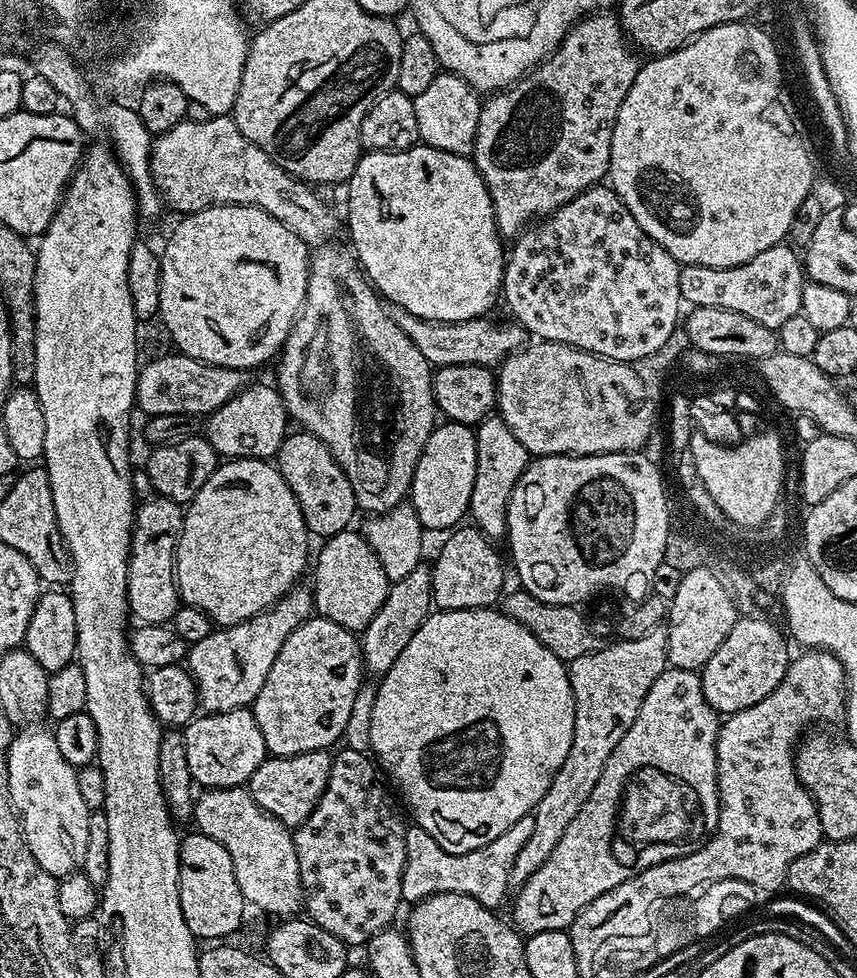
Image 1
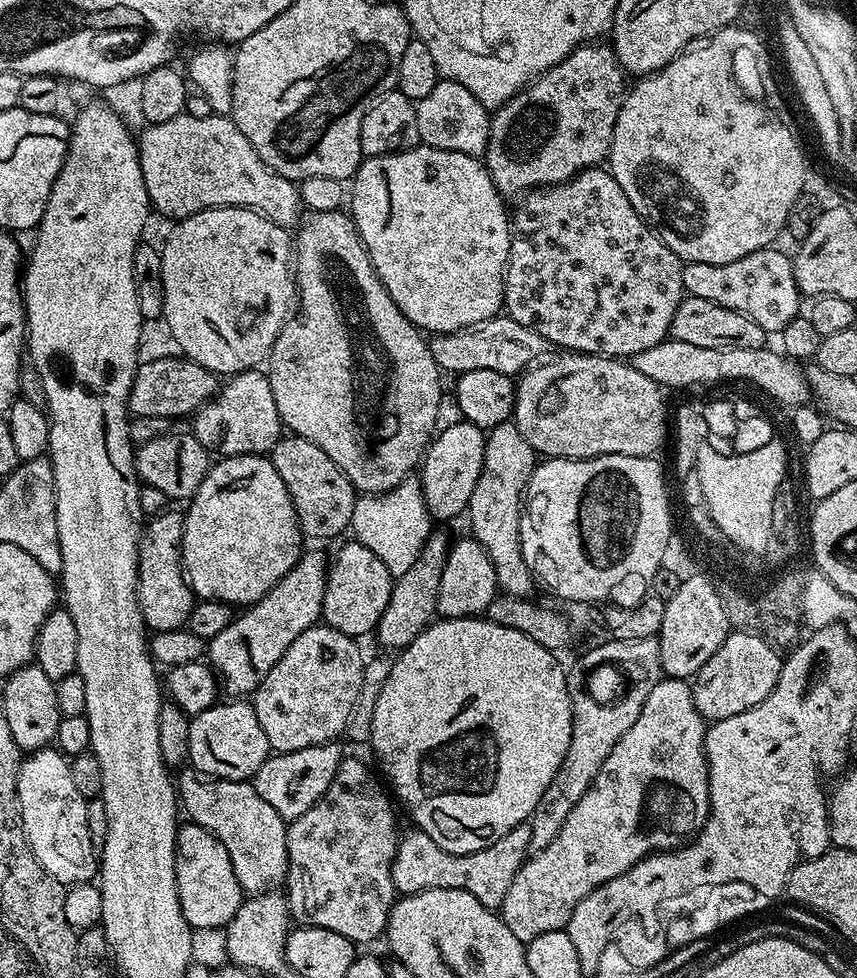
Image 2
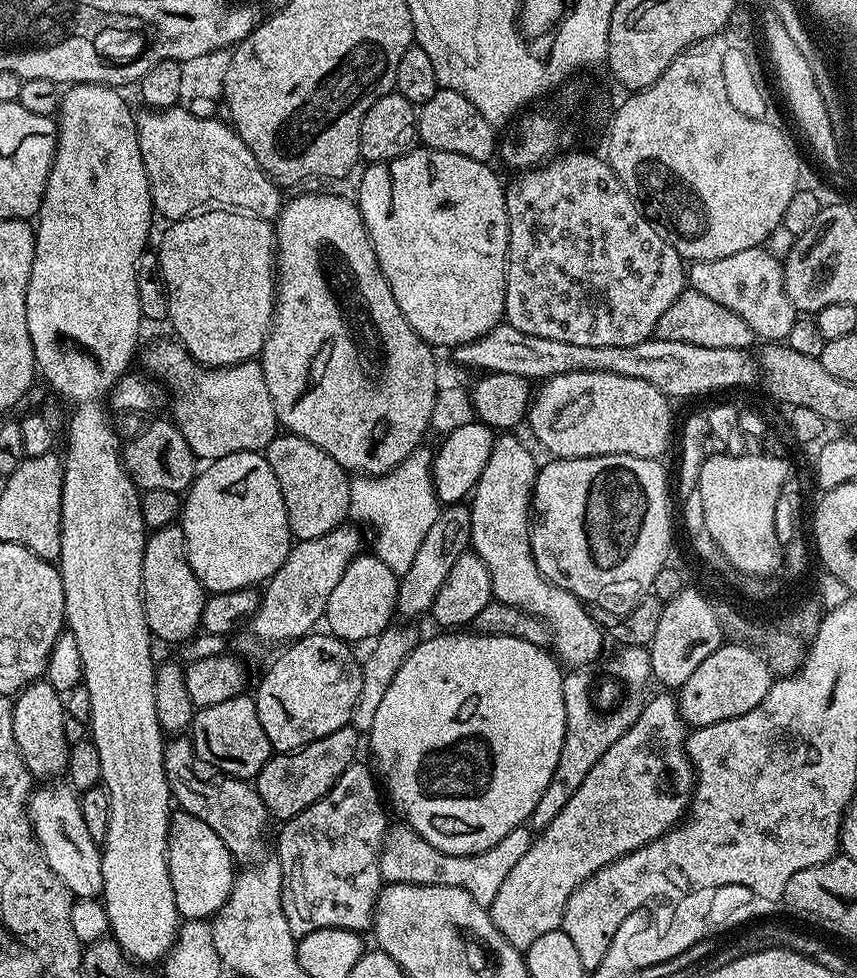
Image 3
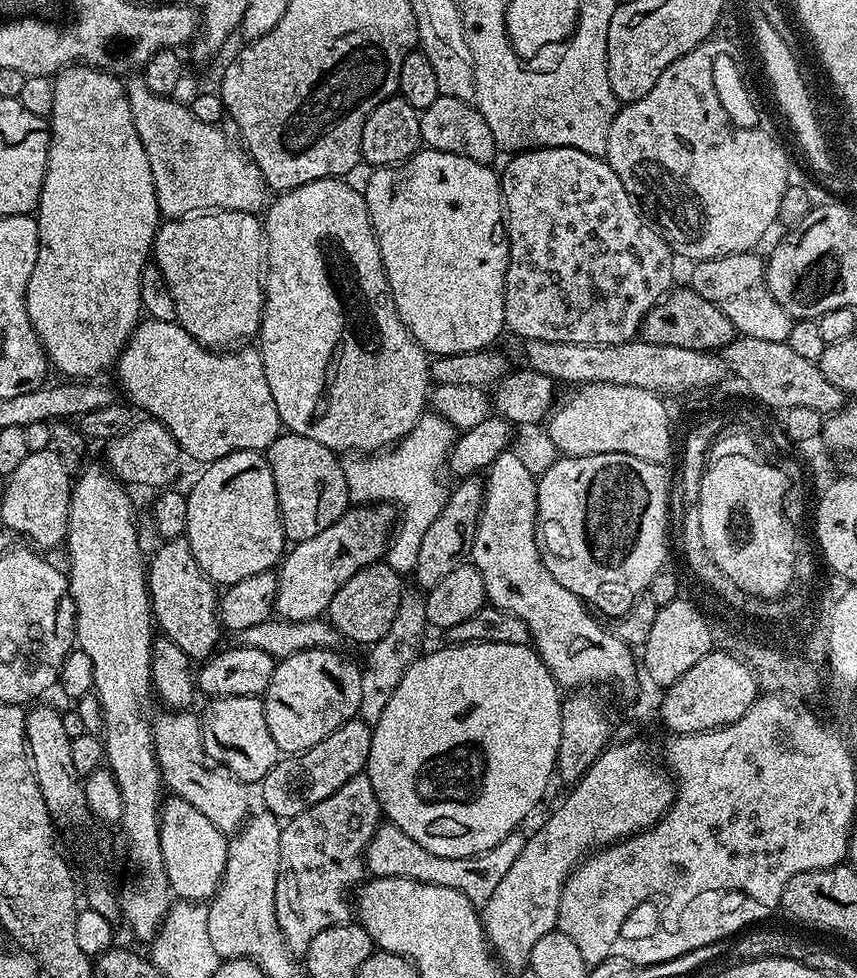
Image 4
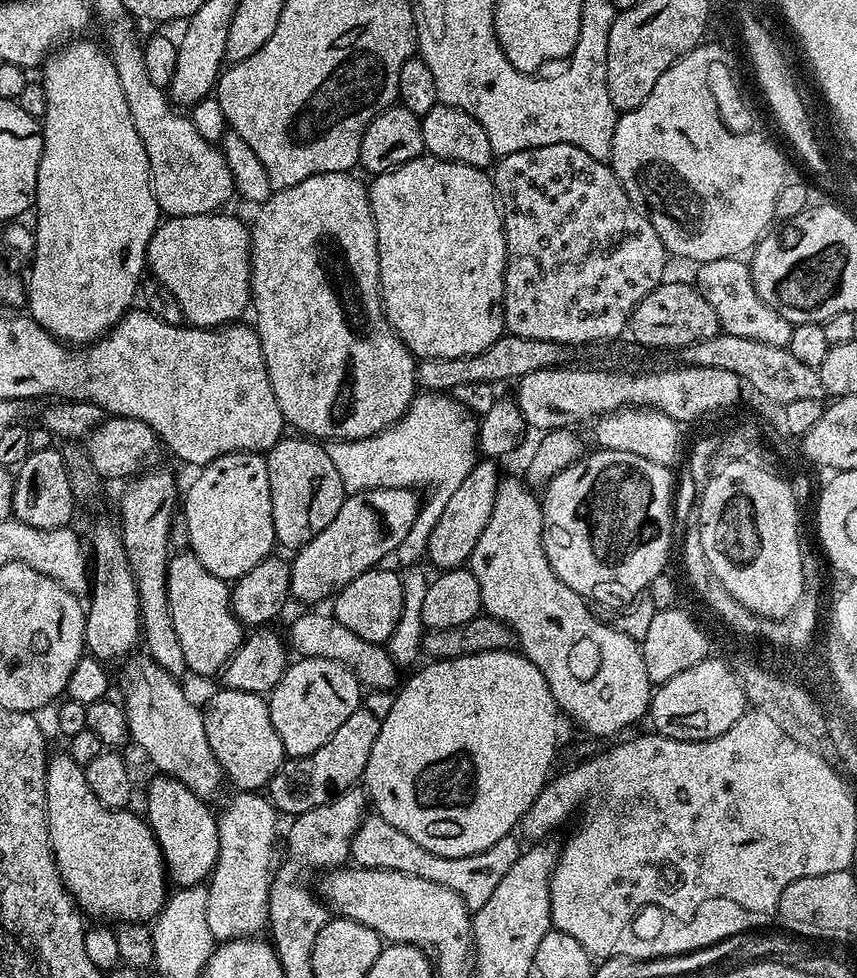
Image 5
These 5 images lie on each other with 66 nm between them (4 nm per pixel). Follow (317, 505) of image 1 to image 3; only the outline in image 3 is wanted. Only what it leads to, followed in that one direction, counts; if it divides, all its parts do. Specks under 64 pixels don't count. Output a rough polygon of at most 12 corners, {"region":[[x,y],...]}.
{"region":[[278,434],[262,455],[297,541],[349,519],[350,476],[326,450]]}

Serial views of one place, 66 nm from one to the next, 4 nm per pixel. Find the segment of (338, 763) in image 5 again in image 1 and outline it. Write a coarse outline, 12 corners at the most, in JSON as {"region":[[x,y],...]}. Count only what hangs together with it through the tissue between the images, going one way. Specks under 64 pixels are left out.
{"region":[[333,753],[269,755],[247,790],[298,825],[326,790]]}

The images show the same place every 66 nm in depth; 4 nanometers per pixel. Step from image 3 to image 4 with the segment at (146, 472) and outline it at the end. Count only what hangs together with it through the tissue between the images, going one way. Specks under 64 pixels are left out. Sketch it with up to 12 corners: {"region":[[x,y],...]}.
{"region":[[151,418],[107,441],[121,484],[175,485],[182,453]]}

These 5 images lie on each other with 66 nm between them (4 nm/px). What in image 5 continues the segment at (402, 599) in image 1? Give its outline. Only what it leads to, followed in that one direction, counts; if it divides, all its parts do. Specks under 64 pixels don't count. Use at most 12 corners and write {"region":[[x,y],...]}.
{"region":[[481,459],[450,494],[427,559],[463,568],[496,501],[497,461]]}

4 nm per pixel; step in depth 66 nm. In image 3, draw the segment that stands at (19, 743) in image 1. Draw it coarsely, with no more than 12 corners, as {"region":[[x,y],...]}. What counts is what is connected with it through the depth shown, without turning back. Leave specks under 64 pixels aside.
{"region":[[66,784],[33,791],[47,864],[77,899],[104,892],[101,847]]}

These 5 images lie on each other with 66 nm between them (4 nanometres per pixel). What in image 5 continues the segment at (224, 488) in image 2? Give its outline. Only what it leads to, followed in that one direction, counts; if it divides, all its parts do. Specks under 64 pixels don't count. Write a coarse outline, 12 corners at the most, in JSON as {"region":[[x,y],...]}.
{"region":[[231,452],[182,496],[188,548],[234,582],[277,547],[268,461]]}

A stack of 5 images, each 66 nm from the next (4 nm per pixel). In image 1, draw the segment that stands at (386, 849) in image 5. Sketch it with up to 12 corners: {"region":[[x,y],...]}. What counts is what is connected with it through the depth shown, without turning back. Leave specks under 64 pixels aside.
{"region":[[523,816],[466,854],[406,831],[401,901],[466,894],[499,909],[533,830]]}

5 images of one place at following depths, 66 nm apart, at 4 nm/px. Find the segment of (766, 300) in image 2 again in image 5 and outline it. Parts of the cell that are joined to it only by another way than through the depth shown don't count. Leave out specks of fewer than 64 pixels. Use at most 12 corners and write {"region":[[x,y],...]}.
{"region":[[718,258],[694,287],[721,329],[788,347],[792,323],[754,290],[749,265]]}

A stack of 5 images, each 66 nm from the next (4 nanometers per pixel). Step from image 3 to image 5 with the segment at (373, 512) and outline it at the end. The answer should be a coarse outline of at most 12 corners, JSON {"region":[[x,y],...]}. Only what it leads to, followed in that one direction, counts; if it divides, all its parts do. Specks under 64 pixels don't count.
{"region":[[421,391],[402,418],[324,449],[345,493],[425,488],[394,553],[425,559],[478,462],[478,416]]}

